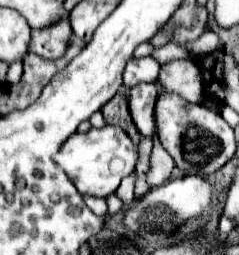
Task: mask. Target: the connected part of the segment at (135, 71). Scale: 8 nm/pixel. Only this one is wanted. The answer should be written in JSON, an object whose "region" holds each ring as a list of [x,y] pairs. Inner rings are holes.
{"region":[[[140,57],[130,59],[124,71],[124,85],[134,87],[138,83],[154,83],[158,81],[160,63],[154,57]]]}

